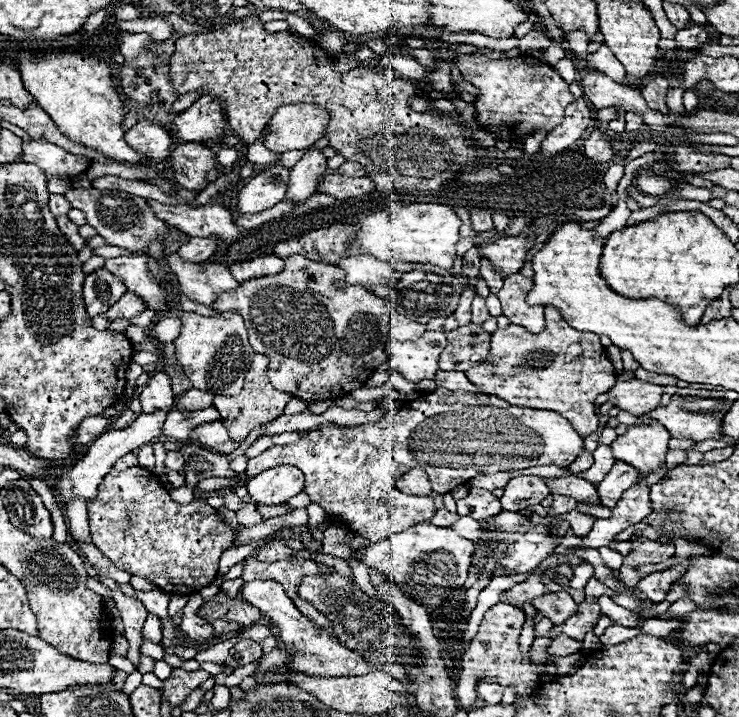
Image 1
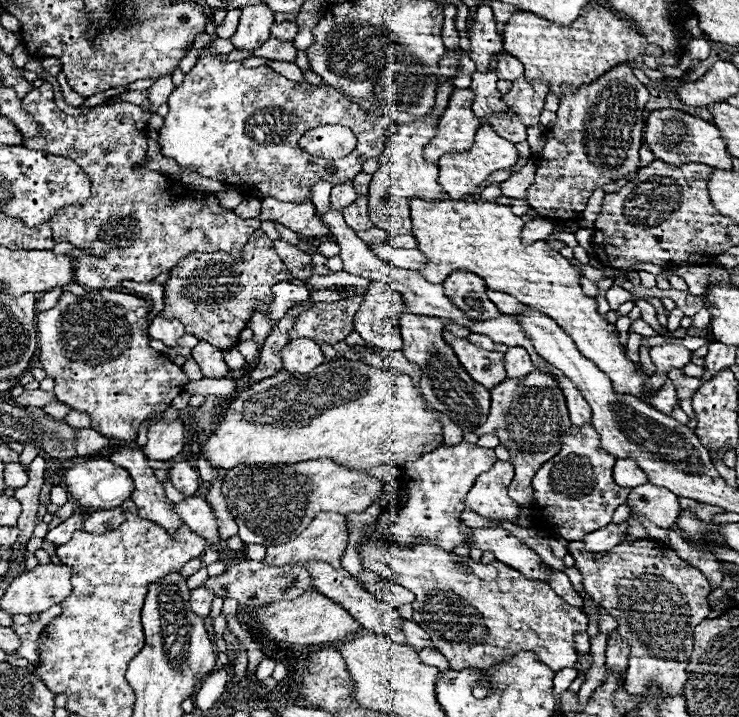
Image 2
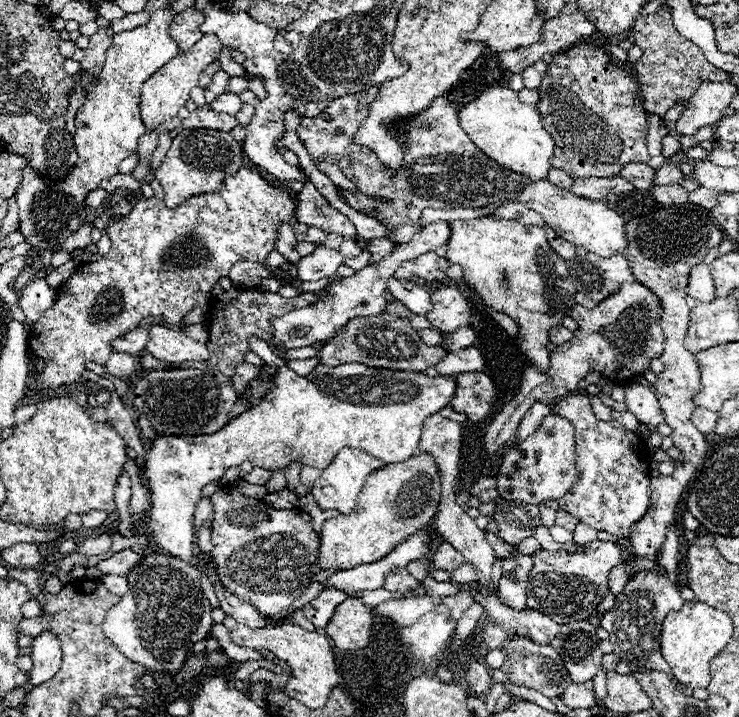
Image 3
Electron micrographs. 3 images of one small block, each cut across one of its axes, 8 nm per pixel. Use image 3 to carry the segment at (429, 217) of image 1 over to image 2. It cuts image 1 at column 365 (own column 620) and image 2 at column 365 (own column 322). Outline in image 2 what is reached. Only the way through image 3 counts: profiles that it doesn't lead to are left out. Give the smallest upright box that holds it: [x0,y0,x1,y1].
[158,56,392,202]

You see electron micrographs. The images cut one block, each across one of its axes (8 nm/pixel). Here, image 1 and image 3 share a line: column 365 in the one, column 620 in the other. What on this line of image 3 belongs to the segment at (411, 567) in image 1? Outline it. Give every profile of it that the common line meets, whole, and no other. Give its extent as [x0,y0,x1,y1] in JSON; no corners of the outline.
[528,540,624,624]

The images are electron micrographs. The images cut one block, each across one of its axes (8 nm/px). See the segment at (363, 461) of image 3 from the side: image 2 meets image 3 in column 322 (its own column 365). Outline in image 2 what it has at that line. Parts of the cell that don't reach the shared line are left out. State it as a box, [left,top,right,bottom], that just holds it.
[222,458,384,544]

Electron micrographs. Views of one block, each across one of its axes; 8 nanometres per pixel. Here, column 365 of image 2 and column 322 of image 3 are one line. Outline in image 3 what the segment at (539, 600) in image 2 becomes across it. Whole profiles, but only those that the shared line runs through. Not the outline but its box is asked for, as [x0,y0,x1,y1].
[318,452,442,570]

